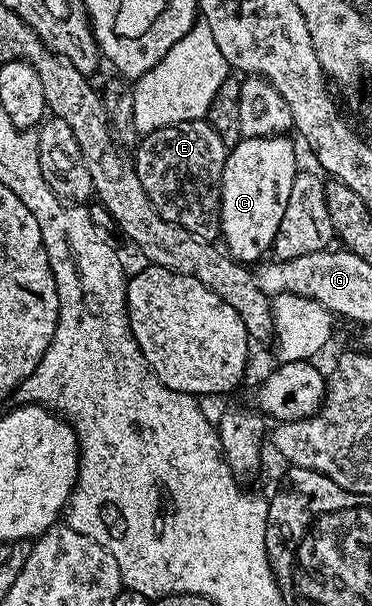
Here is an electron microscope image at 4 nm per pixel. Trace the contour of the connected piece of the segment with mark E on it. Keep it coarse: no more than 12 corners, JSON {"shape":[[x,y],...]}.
{"shape":[[207,123],[146,132],[133,166],[165,221],[215,241],[228,147]]}

